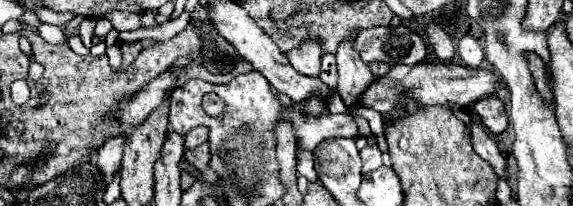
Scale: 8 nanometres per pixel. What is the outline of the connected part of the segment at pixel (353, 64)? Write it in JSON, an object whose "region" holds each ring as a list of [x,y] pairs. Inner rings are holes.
{"region":[[[350,33],[338,47],[336,53],[336,65],[338,65],[338,93],[344,99],[344,95],[356,95],[356,91],[364,91],[364,83],[372,79],[372,73],[368,65],[360,59],[358,51],[354,49],[356,33]]]}

